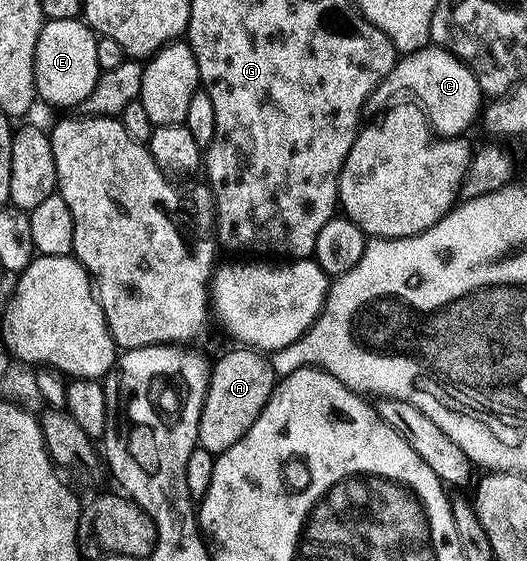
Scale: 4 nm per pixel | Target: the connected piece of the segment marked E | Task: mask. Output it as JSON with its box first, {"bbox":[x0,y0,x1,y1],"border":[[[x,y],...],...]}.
{"bbox":[36,19,100,108],"border":[[[49,19],[40,29],[36,46],[36,93],[52,107],[79,108],[100,76],[97,36],[80,19]]]}

